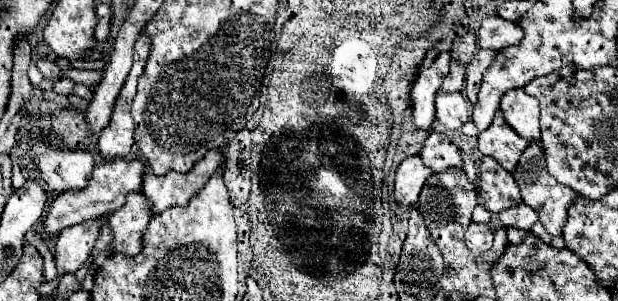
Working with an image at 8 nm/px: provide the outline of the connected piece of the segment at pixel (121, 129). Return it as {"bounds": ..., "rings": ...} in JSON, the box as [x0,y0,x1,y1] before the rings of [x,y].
{"bounds":[98,36,150,160],"rings":[[[140,36],[134,46],[136,52],[134,52],[132,70],[126,78],[124,88],[118,94],[118,100],[116,100],[116,106],[112,112],[112,120],[98,138],[98,150],[104,160],[114,160],[114,158],[126,156],[134,144],[134,122],[130,116],[130,106],[136,96],[138,78],[142,76],[146,60],[148,60],[148,48],[150,48],[150,40]]]}

